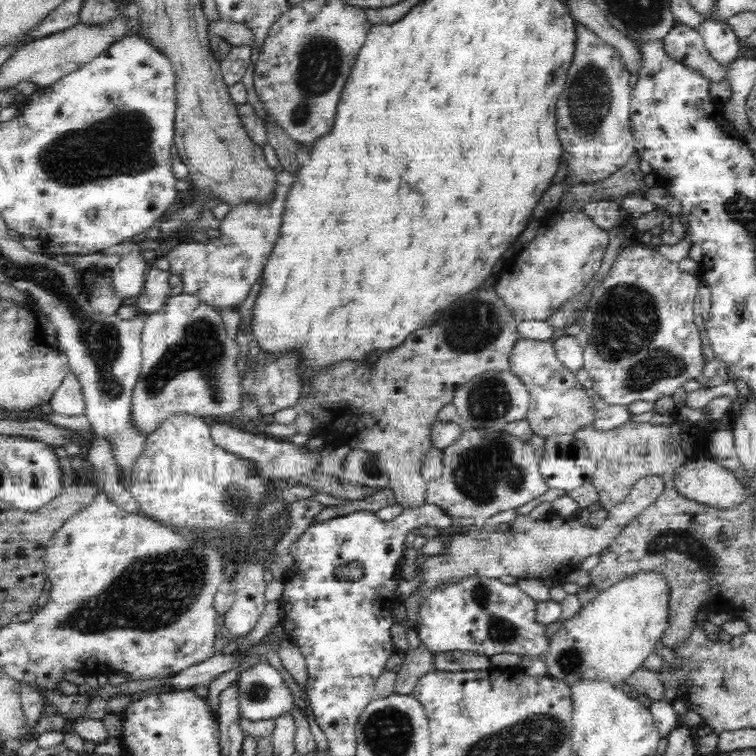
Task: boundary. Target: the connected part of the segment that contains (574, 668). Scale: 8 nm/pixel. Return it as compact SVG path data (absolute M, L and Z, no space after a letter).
M657 570L634 571L618 579L606 590L599 591L598 596L581 608L570 620L564 621L562 627L549 640L549 648L544 655L548 673L546 676L568 682L572 686L576 680L598 680L622 686L624 680L655 652L656 644L661 641L668 624L670 608L670 583L666 574Z

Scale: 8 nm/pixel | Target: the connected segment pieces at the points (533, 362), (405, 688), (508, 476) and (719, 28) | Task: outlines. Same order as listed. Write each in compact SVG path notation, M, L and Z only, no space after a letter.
M518 338L509 358L509 370L514 373L524 383L529 392L529 409L526 419L534 434L544 439L556 434L572 434L579 432L582 428L594 424L596 412L601 407L601 402L594 396L586 392L578 382L576 376L557 361L553 340L546 342L527 341Z
M422 644L416 650L410 649L396 674L394 693L413 695L418 680L431 671L435 671L433 654L422 647Z
M464 424L461 426L462 432L458 438L443 450L443 473L437 479L426 481L426 492L423 496L425 504L438 507L451 518L452 524L473 521L481 525L490 516L520 508L549 490L541 477L531 442L525 442L504 430L490 434L484 429L467 428Z
M702 21L698 32L706 48L720 64L732 64L740 47L740 40L726 21Z

